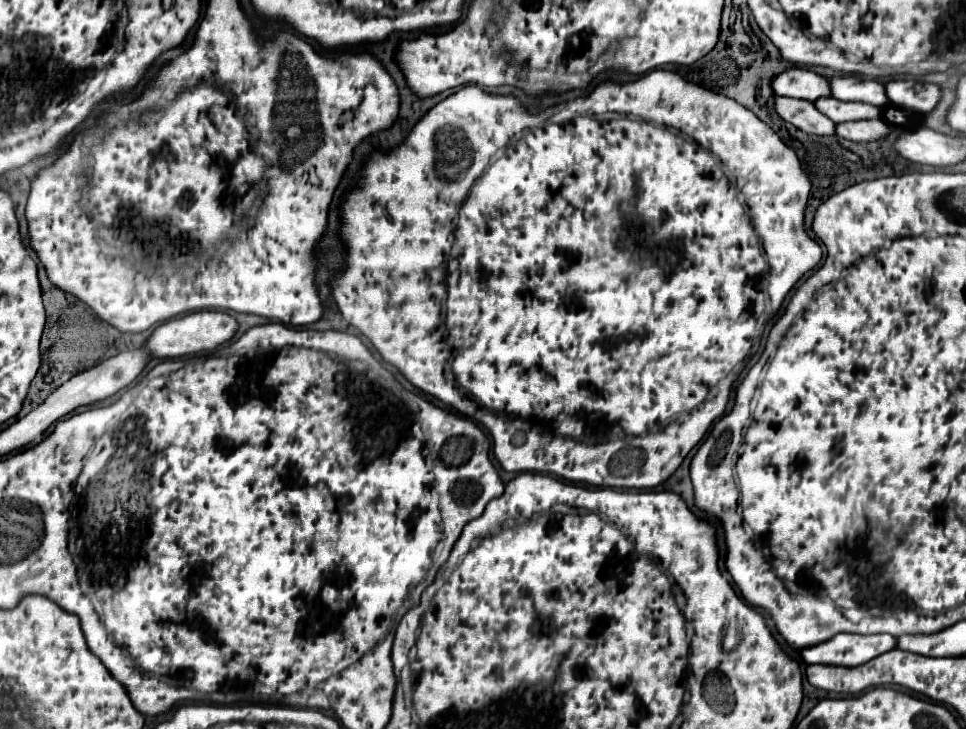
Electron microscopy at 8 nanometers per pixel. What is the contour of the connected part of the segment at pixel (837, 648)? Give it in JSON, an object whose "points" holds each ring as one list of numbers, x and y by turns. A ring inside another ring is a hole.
{"points":[[840,633,820,647,806,647,802,659,808,665,840,665,840,667,858,667,870,659,892,651,896,647,896,637,892,635,848,635]]}

